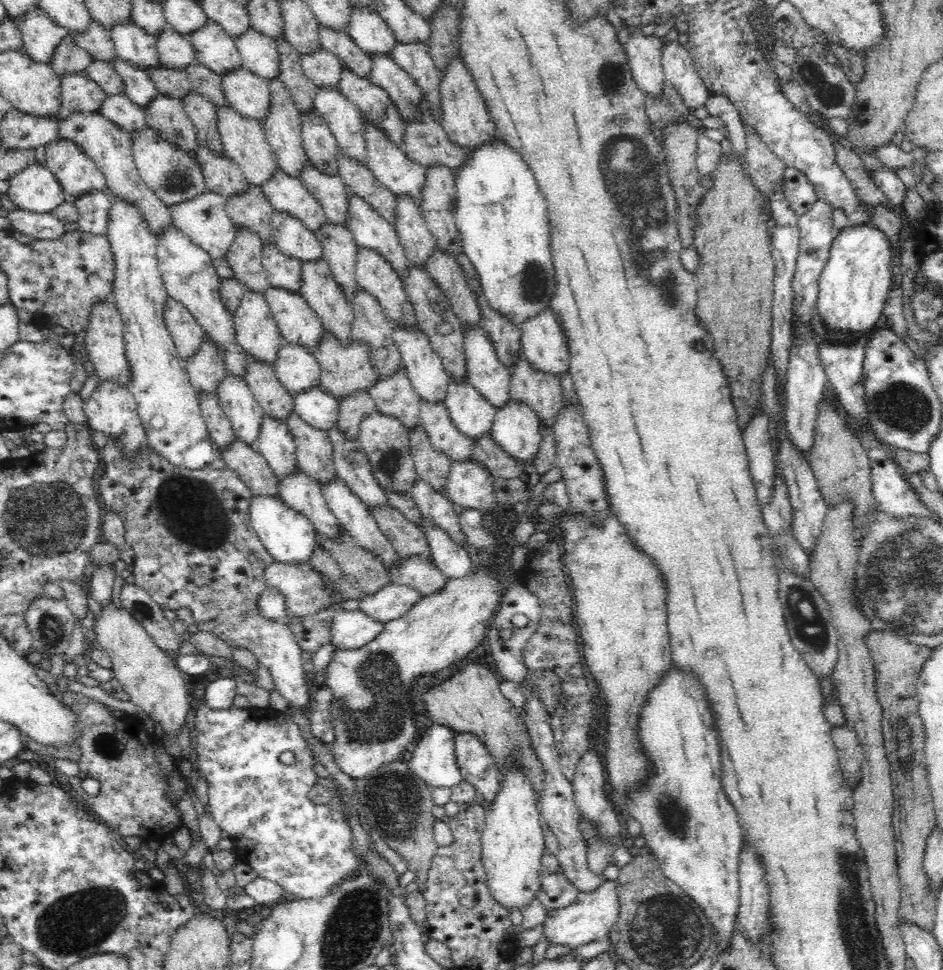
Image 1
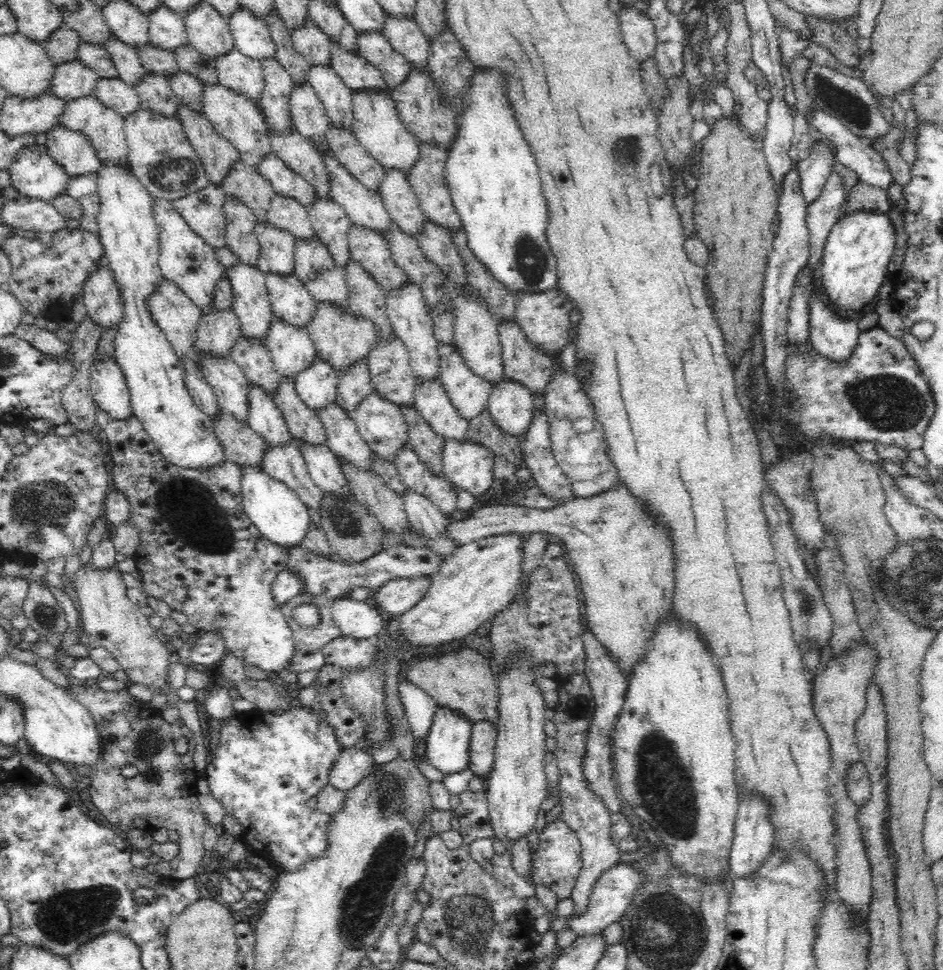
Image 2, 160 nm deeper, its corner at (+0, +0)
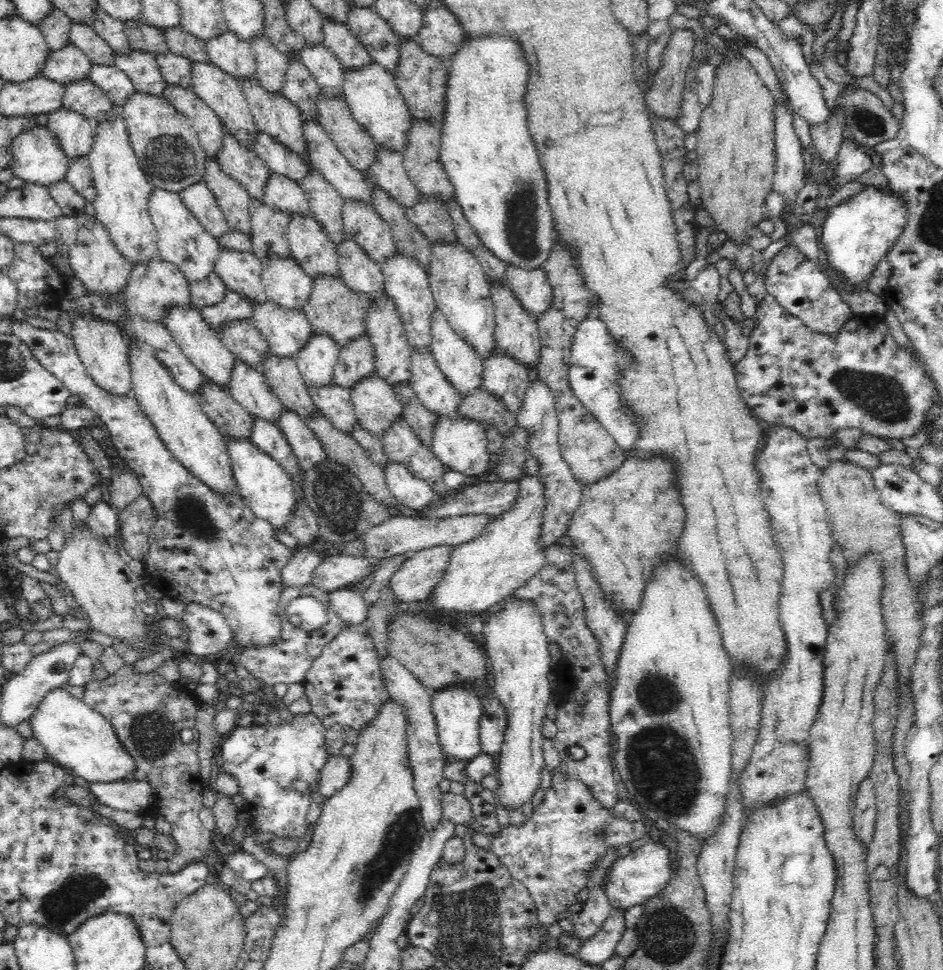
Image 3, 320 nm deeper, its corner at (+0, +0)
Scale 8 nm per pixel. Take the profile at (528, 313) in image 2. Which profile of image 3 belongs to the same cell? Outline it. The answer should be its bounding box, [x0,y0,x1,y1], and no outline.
[503,265,553,320]

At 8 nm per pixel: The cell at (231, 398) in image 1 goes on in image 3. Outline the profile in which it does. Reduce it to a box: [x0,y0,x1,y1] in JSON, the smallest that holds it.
[162,303,236,390]

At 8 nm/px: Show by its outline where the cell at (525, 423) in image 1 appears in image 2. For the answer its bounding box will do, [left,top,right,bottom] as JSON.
[487,377,534,439]

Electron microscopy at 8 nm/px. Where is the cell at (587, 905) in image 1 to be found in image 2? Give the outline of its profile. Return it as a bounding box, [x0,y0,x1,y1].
[568,862,644,937]

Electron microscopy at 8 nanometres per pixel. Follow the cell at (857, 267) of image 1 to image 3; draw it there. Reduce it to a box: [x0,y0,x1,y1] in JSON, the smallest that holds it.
[821,185,906,284]

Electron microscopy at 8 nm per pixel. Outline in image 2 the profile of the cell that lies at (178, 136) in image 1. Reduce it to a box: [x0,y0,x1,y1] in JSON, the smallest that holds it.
[135,73,178,118]

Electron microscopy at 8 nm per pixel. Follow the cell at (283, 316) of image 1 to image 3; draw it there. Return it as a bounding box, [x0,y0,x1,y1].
[261,256,313,309]

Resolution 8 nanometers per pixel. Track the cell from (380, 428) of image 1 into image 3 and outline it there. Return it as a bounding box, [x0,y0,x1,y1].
[349,371,403,440]

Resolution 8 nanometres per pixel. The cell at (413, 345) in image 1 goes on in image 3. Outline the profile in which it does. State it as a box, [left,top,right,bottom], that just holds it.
[381,250,437,350]

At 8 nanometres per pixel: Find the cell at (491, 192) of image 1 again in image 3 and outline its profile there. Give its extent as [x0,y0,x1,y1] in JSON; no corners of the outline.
[439,37,556,269]

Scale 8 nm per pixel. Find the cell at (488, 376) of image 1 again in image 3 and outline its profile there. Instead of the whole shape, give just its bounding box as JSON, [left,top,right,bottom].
[428,241,496,360]

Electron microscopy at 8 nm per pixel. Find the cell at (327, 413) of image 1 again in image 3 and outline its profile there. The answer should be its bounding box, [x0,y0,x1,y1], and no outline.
[295,332,339,387]

